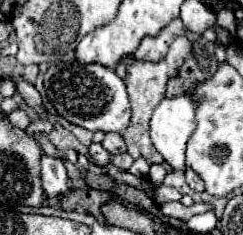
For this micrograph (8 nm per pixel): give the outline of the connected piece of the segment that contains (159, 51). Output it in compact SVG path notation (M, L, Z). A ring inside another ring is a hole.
M172 19L158 35L144 37L140 41L140 47L136 49L134 57L136 59L148 59L148 61L160 61L166 55L172 39L176 35L186 35L186 33L188 33L188 29L184 27L184 23L180 19Z

